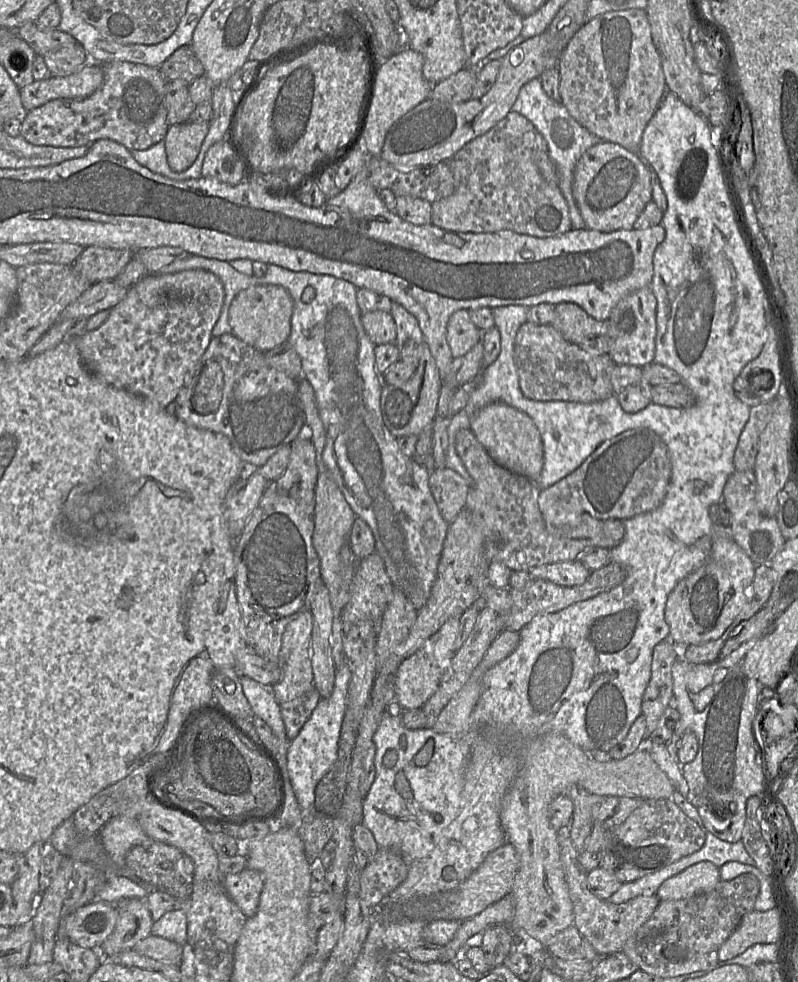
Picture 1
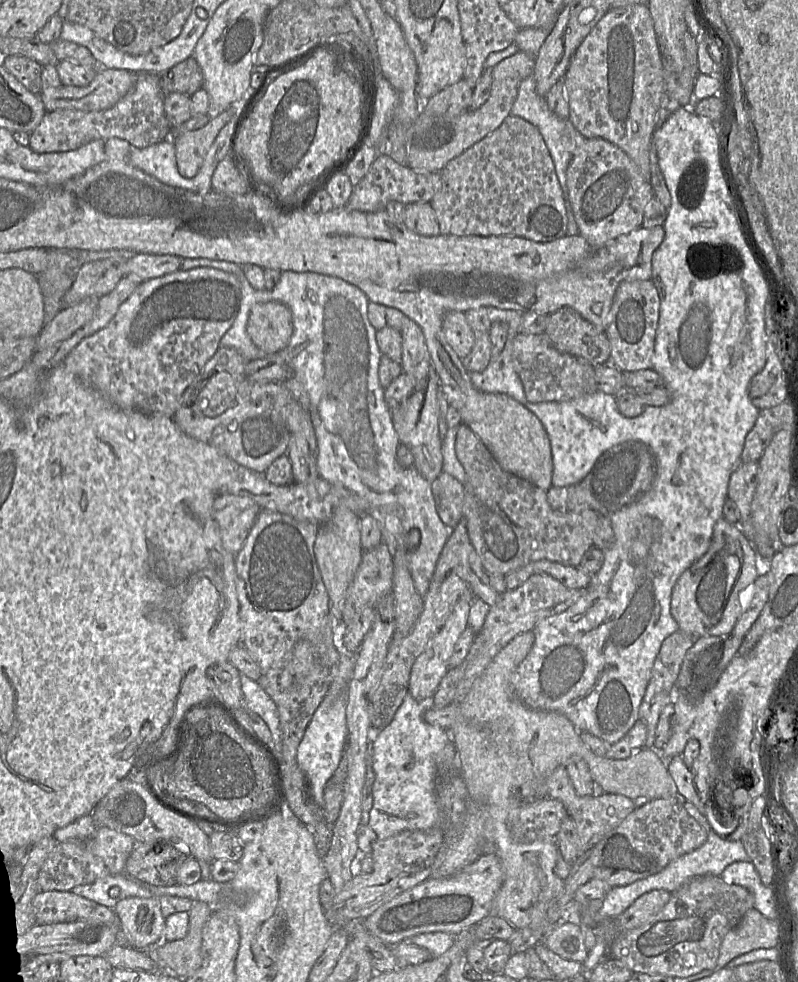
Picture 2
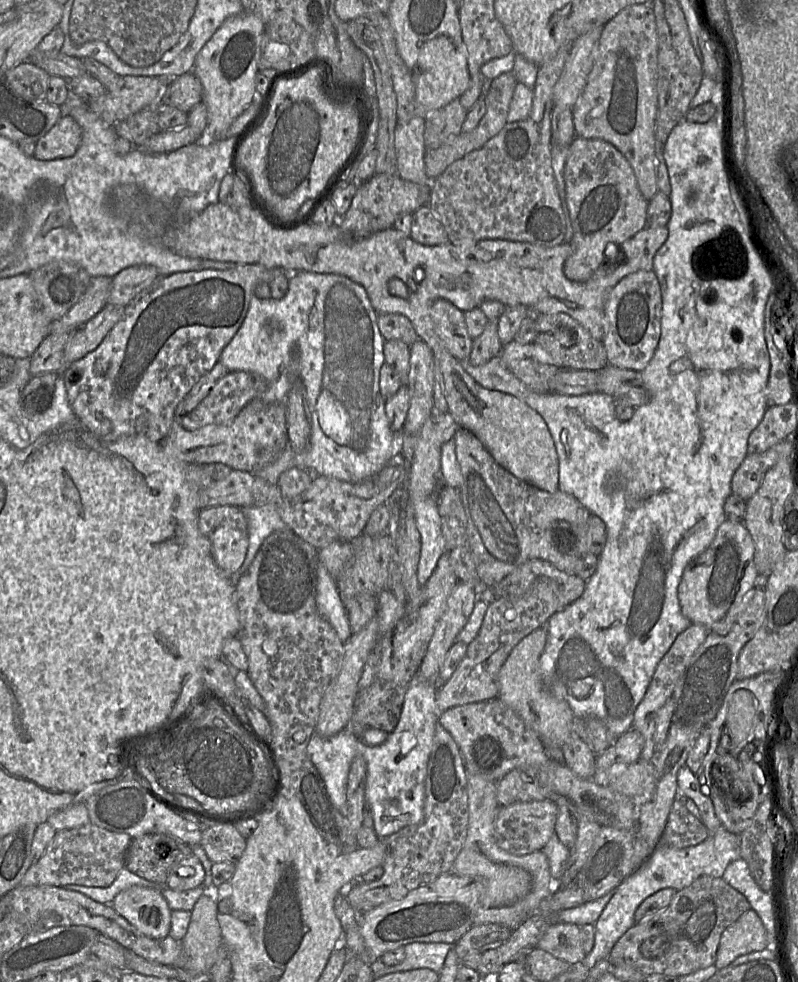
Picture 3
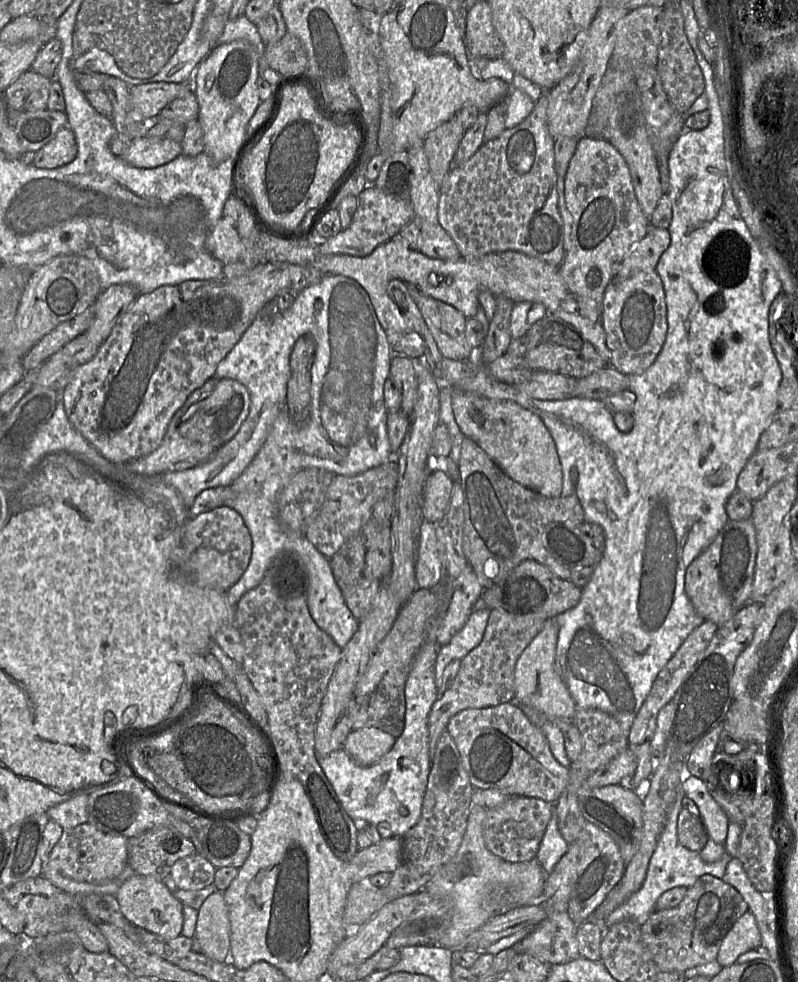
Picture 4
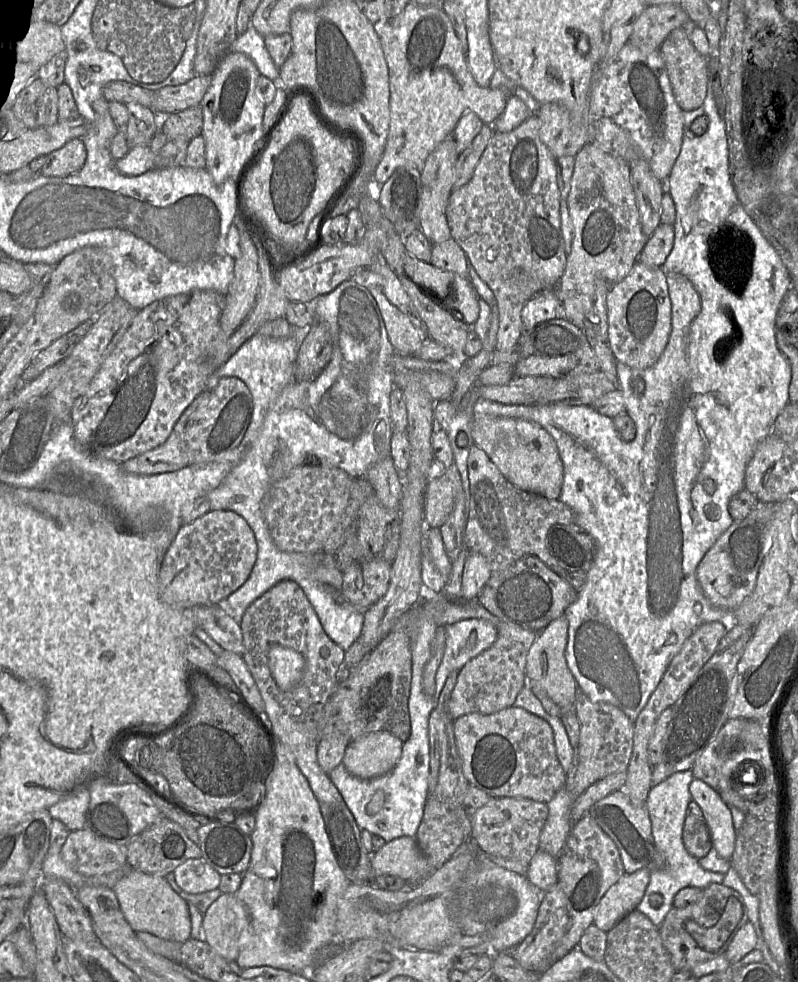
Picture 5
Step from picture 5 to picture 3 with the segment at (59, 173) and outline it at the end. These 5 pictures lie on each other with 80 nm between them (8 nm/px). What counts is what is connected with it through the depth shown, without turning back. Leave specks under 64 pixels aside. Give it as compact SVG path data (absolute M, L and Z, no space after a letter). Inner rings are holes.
M63 115L49 132L35 143L34 157L55 160L72 157L82 141L82 129L68 115Z

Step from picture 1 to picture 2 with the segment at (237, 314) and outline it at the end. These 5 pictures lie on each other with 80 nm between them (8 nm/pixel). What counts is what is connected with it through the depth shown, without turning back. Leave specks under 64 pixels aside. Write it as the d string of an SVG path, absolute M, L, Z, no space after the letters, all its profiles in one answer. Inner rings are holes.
M281 302L256 303L247 322L247 333L253 343L266 354L282 350L293 332L292 313Z

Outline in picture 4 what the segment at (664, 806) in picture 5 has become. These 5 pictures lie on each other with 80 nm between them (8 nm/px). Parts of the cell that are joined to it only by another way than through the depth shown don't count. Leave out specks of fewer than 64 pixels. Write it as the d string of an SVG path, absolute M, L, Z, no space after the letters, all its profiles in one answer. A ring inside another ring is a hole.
M680 784L677 797L668 813L666 825L659 836L641 888L604 919L602 924L604 929L629 919L635 920L638 924L642 925L656 911L656 902L665 891L674 887L691 887L698 878L704 874L709 874L720 879L723 878L726 867L733 858L731 855L726 852L718 861L707 863L702 860L700 852L689 850L679 842L677 835L677 820L683 808L682 800L685 796Z

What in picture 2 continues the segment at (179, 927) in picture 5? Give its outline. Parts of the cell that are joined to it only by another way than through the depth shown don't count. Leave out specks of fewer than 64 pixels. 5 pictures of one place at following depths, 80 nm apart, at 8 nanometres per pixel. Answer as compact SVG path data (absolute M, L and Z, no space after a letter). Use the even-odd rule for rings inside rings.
M126 897L117 901L114 911L120 921L116 944L147 949L163 939L165 917L157 897Z

